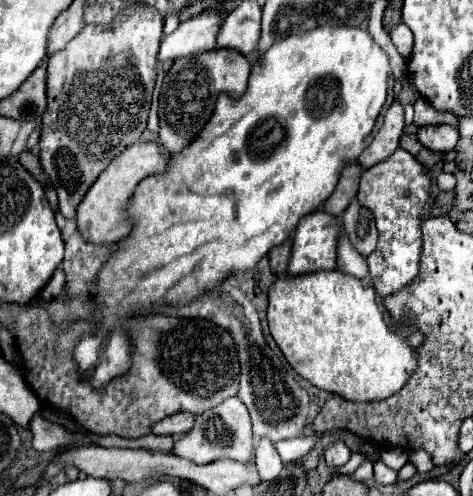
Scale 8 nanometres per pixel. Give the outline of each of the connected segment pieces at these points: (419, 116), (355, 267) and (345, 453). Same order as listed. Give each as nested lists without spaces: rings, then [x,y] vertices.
[[[419,98],[415,102],[415,120],[413,122],[419,128],[421,126],[431,126],[431,124],[443,124],[443,122],[449,122],[449,124],[457,126],[457,116],[451,114],[451,112],[439,112],[425,98]]]
[[[341,232],[339,240],[337,240],[337,268],[341,272],[353,272],[353,276],[361,278],[361,280],[369,276],[365,258],[353,248],[353,244],[349,242],[345,232]]]
[[[335,438],[335,440],[329,444],[329,448],[325,450],[325,462],[327,462],[327,466],[331,466],[331,468],[343,466],[343,464],[349,460],[349,456],[351,456],[349,446],[347,446],[343,440],[339,440],[339,438]]]

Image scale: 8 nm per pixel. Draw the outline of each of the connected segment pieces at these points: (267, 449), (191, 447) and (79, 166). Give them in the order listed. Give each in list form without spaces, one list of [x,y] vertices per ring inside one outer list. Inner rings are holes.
[[[261,438],[255,448],[255,466],[263,480],[273,480],[279,476],[283,462],[269,438]]]
[[[227,398],[213,410],[195,416],[193,428],[179,442],[175,442],[173,454],[197,464],[209,464],[219,458],[249,462],[253,456],[253,434],[251,434],[251,418],[245,404],[239,398]]]
[[[131,4],[119,12],[109,26],[87,24],[63,50],[47,60],[47,112],[41,124],[41,166],[49,174],[57,194],[59,210],[73,220],[83,196],[109,166],[109,162],[129,144],[141,140],[147,126],[151,94],[155,84],[155,64],[163,36],[163,16],[149,4]]]

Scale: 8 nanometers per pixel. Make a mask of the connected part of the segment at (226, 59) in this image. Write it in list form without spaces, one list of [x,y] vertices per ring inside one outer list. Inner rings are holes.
[[[203,52],[195,58],[175,60],[171,70],[163,80],[163,90],[159,98],[159,136],[161,144],[169,150],[171,156],[177,156],[187,148],[203,130],[203,126],[213,116],[219,94],[227,94],[237,100],[247,90],[247,80],[251,74],[251,64],[239,52]]]

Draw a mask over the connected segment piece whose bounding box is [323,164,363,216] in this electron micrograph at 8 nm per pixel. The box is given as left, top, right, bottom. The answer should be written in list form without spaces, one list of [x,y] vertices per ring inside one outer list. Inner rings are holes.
[[[349,164],[341,170],[341,178],[339,178],[335,192],[323,202],[323,210],[327,214],[339,216],[341,212],[345,212],[351,198],[355,198],[355,194],[357,194],[361,172],[363,172],[363,168],[359,164]]]

